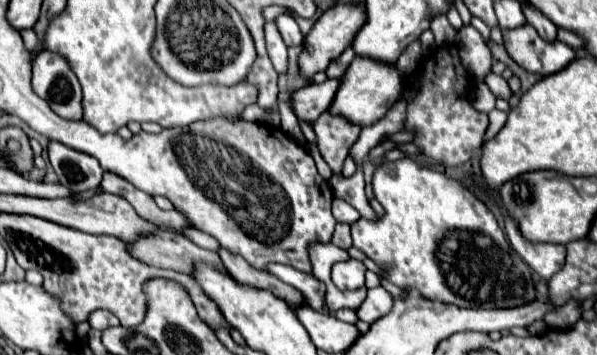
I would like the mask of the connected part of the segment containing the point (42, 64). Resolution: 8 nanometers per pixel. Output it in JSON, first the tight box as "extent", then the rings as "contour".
{"extent":[33,52,83,120],"contour":[[[39,52],[33,62],[33,92],[47,100],[51,110],[65,120],[83,120],[81,86],[71,68],[53,52]]]}

